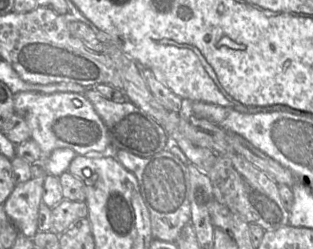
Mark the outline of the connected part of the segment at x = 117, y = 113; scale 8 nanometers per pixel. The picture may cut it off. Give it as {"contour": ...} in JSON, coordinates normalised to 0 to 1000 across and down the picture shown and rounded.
{"contour":[[[278,353],[268,382],[335,498],[351,590],[361,602],[399,602],[447,631],[476,631],[534,602],[546,582],[546,558],[530,522],[482,462],[412,402],[355,406],[300,353]]]}

